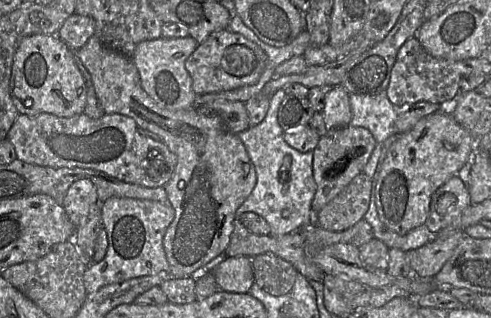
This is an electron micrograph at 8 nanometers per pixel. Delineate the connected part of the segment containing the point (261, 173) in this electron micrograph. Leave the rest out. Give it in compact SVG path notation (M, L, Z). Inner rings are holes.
M284 89L277 90L270 96L269 109L265 118L257 125L238 133L238 137L244 144L249 158L256 171L256 184L253 191L242 205L236 210L237 219L245 212L253 212L263 217L270 226L270 235L282 236L298 231L303 226L316 225L315 214L311 209L311 203L317 185L313 176L313 152L300 152L286 143L283 138L284 130L280 127L277 114L279 106L286 96ZM289 209L291 214L288 218L282 216L282 210Z

